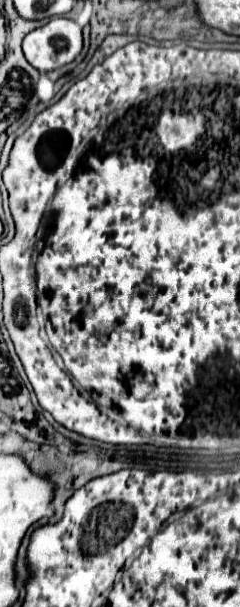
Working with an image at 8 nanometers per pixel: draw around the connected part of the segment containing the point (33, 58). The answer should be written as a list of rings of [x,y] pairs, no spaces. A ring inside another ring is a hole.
[[[54,17],[30,31],[22,43],[24,55],[40,73],[48,73],[76,59],[82,51],[82,29],[76,21]]]

